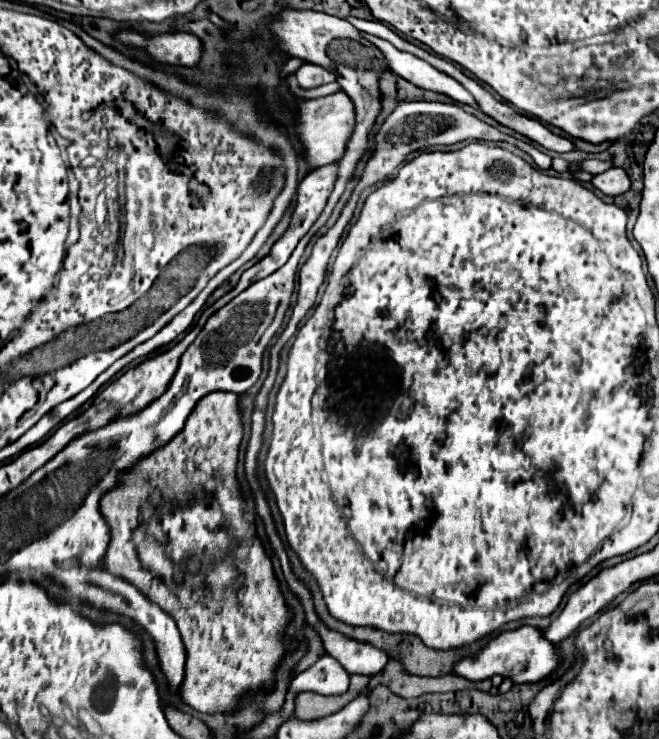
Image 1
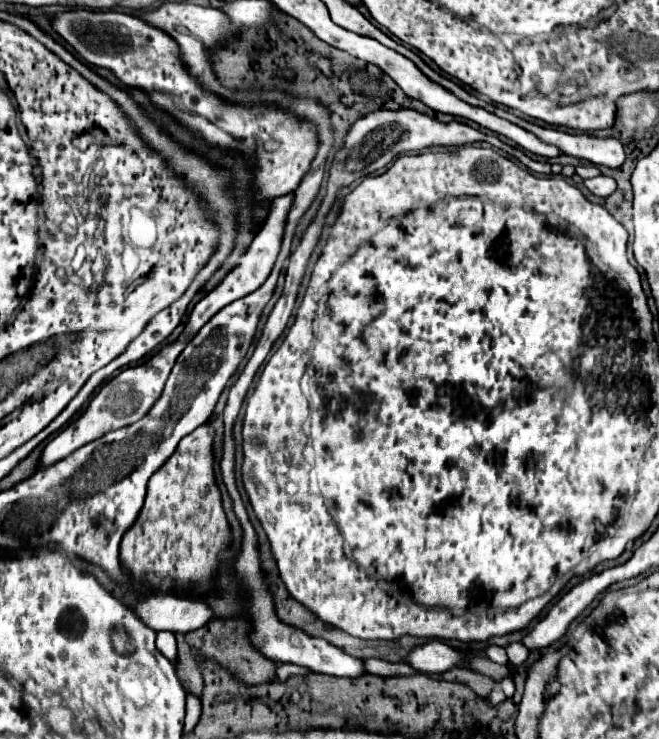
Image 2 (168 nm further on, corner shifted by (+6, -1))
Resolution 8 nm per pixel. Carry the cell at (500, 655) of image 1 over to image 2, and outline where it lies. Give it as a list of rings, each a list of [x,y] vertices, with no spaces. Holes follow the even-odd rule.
[[[430,641],[426,645],[418,645],[408,657],[408,665],[414,671],[424,673],[424,675],[444,673],[462,663],[464,663],[464,659],[462,659],[460,651],[448,647],[446,643],[440,643],[440,641]]]

